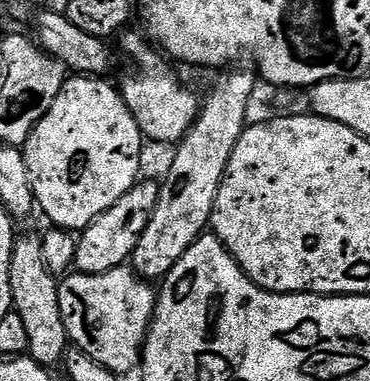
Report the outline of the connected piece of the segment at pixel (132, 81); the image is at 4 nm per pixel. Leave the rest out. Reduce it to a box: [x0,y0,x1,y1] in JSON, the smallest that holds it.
[120,32,200,146]

